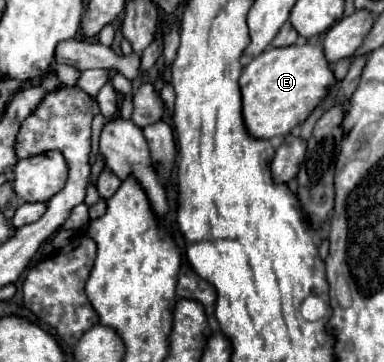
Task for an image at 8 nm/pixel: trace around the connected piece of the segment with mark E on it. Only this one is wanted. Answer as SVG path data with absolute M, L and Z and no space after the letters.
M306 43L302 47L270 47L258 57L254 57L240 75L242 89L242 115L250 137L272 139L278 135L288 135L298 127L320 101L326 91L334 85L334 73L322 55L318 45Z

